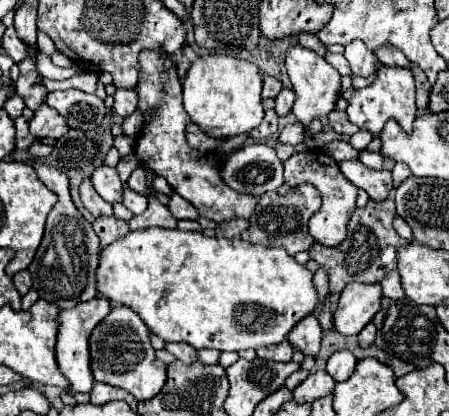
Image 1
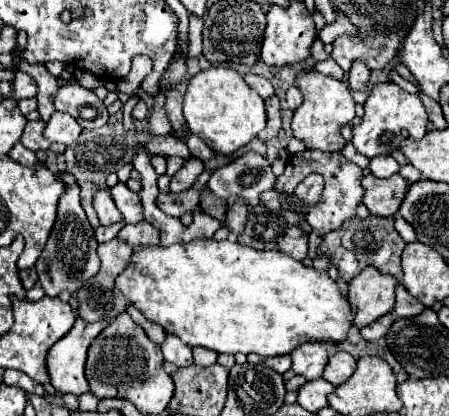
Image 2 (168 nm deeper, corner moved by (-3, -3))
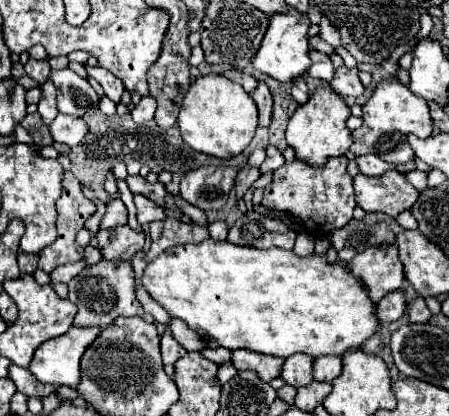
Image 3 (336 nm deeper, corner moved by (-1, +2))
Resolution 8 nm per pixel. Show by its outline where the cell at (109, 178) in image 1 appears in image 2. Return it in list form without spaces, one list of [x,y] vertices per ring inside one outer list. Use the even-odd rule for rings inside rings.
[[[117,183],[111,189],[111,197],[113,197],[115,205],[119,207],[119,211],[125,215],[125,223],[139,223],[139,221],[143,221],[141,199],[125,183]]]

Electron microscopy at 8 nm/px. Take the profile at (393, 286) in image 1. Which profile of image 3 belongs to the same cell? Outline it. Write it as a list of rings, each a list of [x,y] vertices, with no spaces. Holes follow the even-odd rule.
[[[415,296],[411,302],[407,302],[407,314],[409,322],[427,322],[431,318],[431,312],[421,296]]]

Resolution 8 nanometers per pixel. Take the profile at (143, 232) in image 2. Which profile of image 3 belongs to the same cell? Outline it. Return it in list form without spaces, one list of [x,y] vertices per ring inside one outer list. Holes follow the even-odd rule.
[[[125,224],[125,226],[119,226],[115,230],[99,230],[95,238],[101,246],[103,258],[131,260],[133,254],[143,248],[147,236],[145,236],[145,232],[137,232],[129,224]]]

